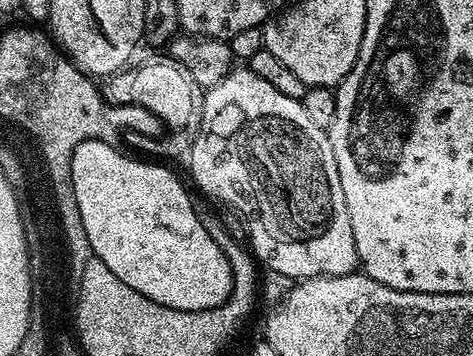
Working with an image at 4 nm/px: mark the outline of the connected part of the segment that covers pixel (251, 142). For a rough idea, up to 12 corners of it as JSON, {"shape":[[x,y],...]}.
{"shape":[[234,67],[193,181],[273,273],[359,262],[328,132]]}

